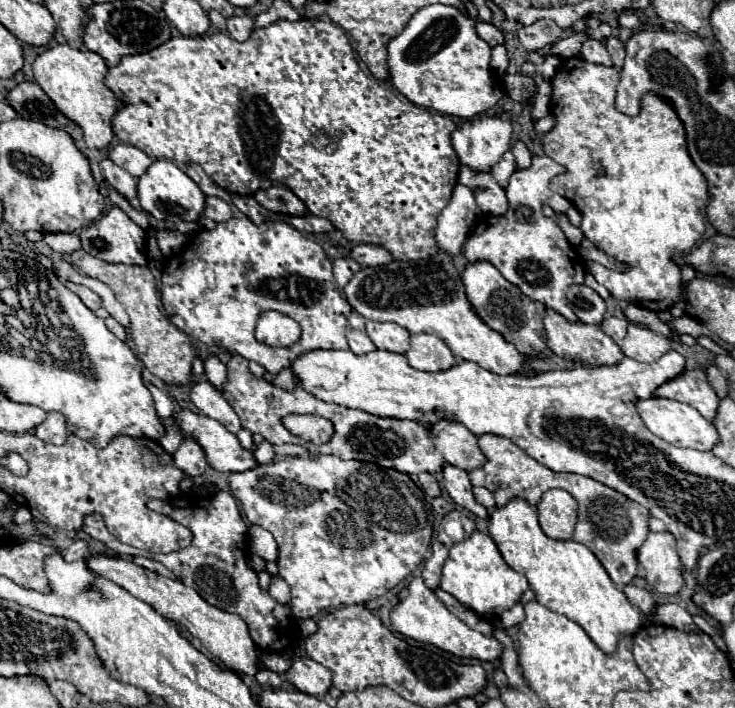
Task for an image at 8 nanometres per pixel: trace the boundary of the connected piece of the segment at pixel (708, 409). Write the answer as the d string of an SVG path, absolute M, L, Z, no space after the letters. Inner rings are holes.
M685 370L673 380L667 380L661 384L653 396L671 398L685 402L701 412L703 418L713 420L717 416L717 394L713 392L713 386L709 384L703 370Z

